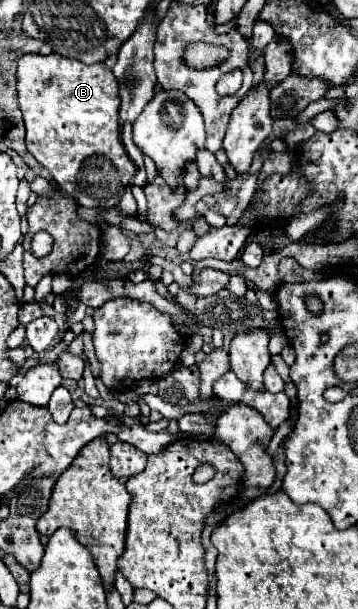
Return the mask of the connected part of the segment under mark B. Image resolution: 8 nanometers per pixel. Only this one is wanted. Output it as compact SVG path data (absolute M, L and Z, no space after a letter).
M27 53L19 59L17 67L17 93L19 105L23 111L23 121L27 129L27 149L29 153L51 173L61 191L73 197L83 207L107 209L117 205L123 195L123 189L131 183L135 175L135 163L129 159L121 137L119 137L119 93L113 71L103 65L85 65L81 61L49 53Z

